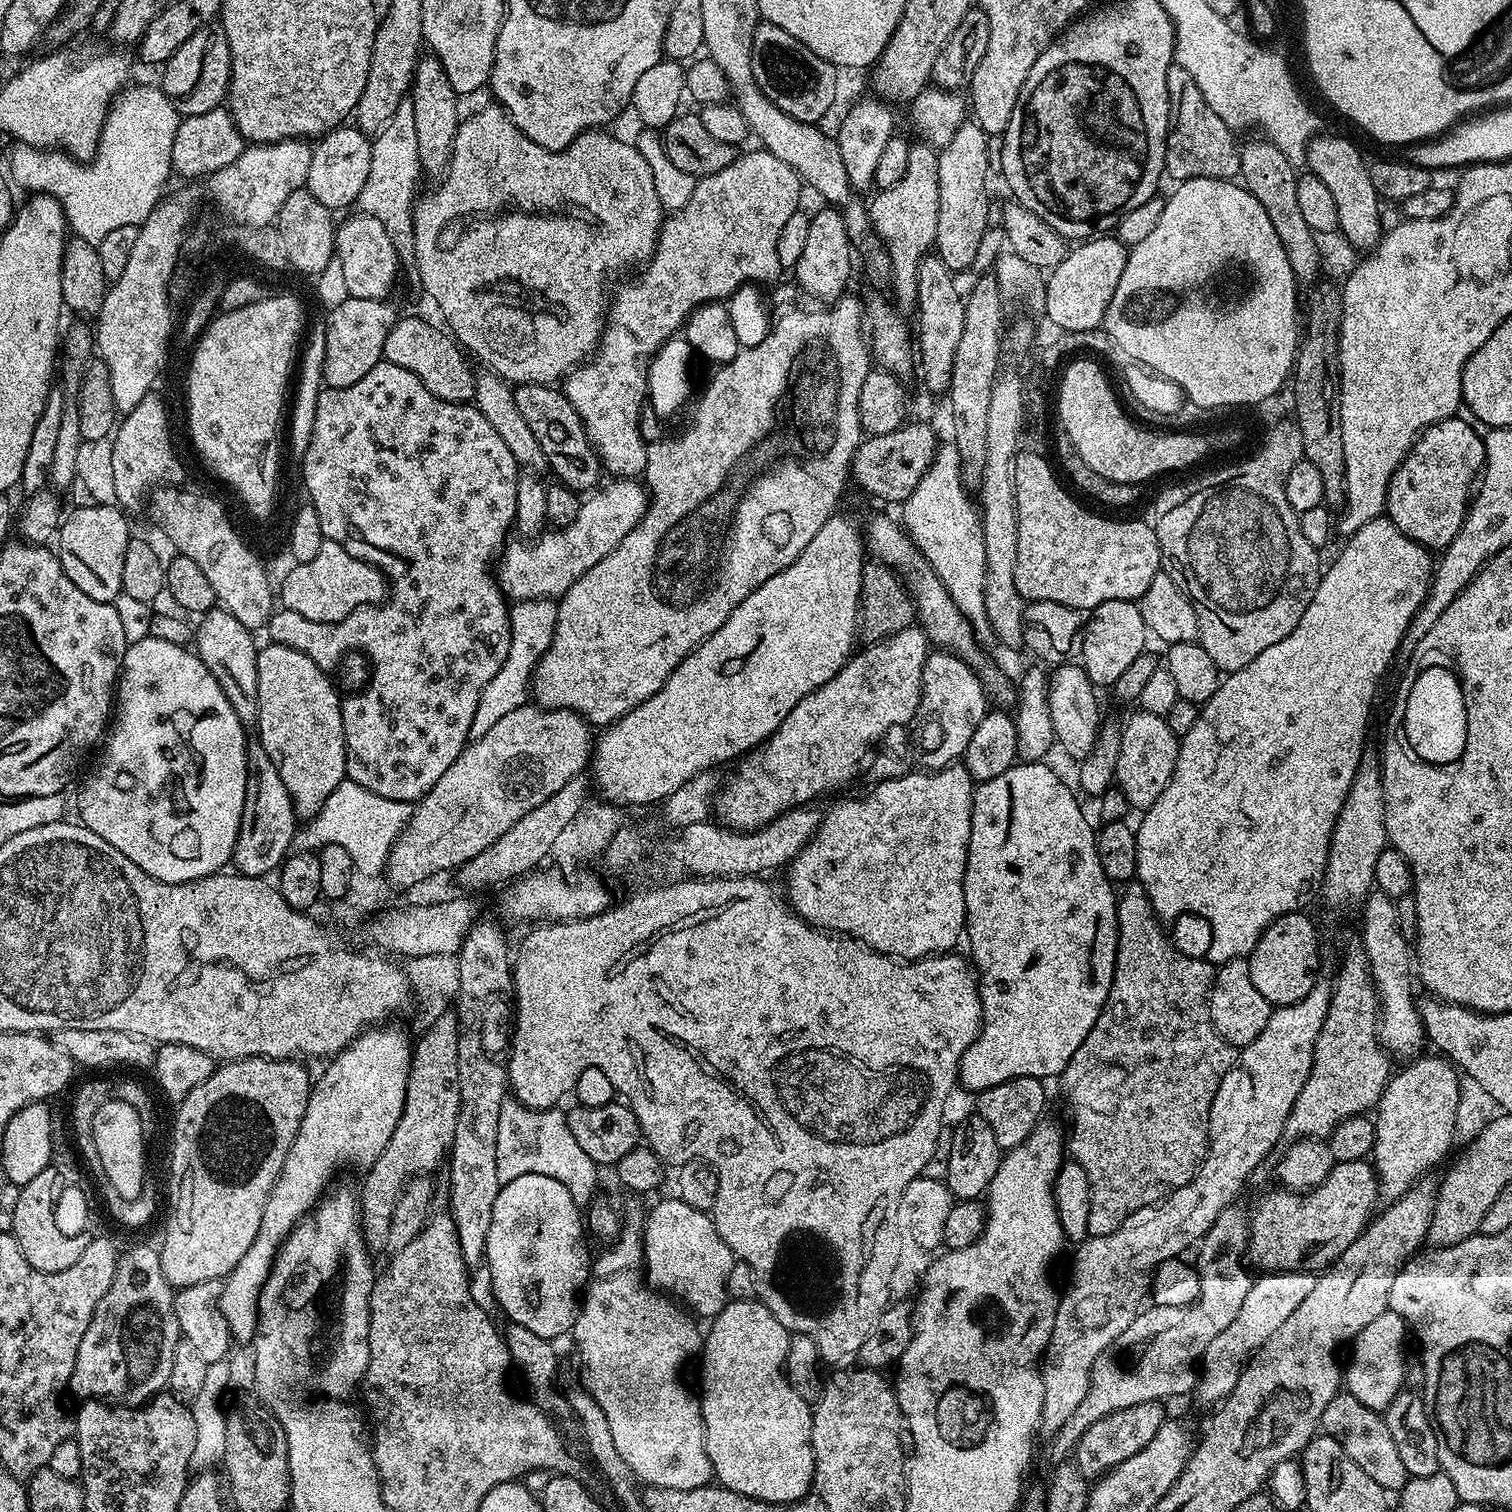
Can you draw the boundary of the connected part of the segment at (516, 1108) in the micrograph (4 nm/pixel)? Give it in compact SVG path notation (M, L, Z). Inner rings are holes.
M506 1096L498 1114L497 1163L500 1184L525 1174L543 1174L566 1186L576 1205L587 1207L595 1197L598 1166L570 1134L567 1115L561 1109L531 1109Z

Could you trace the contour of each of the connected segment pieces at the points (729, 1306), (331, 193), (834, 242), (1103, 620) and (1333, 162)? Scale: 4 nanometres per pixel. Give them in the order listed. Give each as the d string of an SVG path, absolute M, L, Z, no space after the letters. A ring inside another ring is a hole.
M756 1298L751 1300L729 1299L727 1303L725 1303L724 1309L716 1316L711 1317L709 1324L712 1325L709 1326L708 1332L706 1328L706 1335L702 1340L702 1359L699 1361L699 1364L701 1364L700 1392L698 1388L698 1399L700 1402L702 1422L704 1423L706 1454L710 1458L713 1477L718 1481L719 1487L729 1488L738 1494L749 1496L755 1500L761 1500L762 1502L789 1504L795 1500L800 1500L804 1496L809 1495L810 1489L814 1484L812 1478L814 1474L814 1454L812 1453L812 1408L805 1397L798 1395L798 1393L792 1389L787 1376L784 1375L784 1359L786 1358L786 1350L788 1349L788 1342L790 1339L788 1329L784 1328L782 1322L778 1322L778 1318L774 1318L774 1314L770 1314L770 1310Z
M348 127L329 129L315 143L310 160L310 171L305 184L308 192L333 212L338 212L340 208L348 205L351 207L355 203L370 172L371 139L364 135L359 127Z
M820 206L810 216L810 231L806 234L806 247L794 269L794 284L801 293L804 292L816 302L835 302L845 295L848 279L852 276L852 251L854 245L846 234L846 222L843 211L836 206ZM804 291L804 292L803 292Z
M1111 600L1102 602L1097 608L1091 609L1084 626L1084 637L1082 638L1082 650L1079 659L1082 661L1084 673L1089 676L1093 684L1097 686L1114 686L1118 678L1122 678L1122 673L1134 662L1134 658L1145 655L1144 643L1150 640L1150 633L1146 622L1142 622L1140 605L1134 600Z
M1317 134L1308 143L1307 171L1322 178L1324 185L1329 188L1330 195L1338 206L1339 230L1357 250L1375 248L1382 235L1382 227L1380 228L1382 198L1370 182L1368 165L1369 161L1364 160L1363 154L1344 136Z

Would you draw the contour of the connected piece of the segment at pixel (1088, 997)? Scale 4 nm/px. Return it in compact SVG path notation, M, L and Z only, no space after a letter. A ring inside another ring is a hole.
M1013 764L1006 774L998 774L998 778L983 781L975 789L972 797L972 825L970 826L970 846L964 871L964 927L968 948L972 951L971 963L978 973L980 990L980 1032L976 1041L960 1056L958 1084L971 1094L979 1094L990 1090L990 1086L998 1086L1002 1082L1010 1082L1014 1078L1034 1076L1037 1078L1059 1077L1065 1066L1074 1058L1074 1050L1082 1046L1086 1034L1098 1022L1098 1014L1108 997L1108 991L1116 969L1116 902L1117 893L1112 893L1113 881L1106 878L1102 870L1102 862L1098 862L1096 849L1097 833L1092 832L1092 824L1084 817L1080 804L1076 801L1077 793L1064 785L1064 780L1048 765Z

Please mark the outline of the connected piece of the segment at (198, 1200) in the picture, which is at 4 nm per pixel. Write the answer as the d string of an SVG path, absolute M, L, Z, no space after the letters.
M255 1056L245 1060L229 1060L221 1063L216 1071L202 1082L202 1086L194 1086L186 1098L179 1101L176 1117L172 1120L172 1209L168 1212L168 1225L164 1228L164 1241L158 1244L160 1261L162 1262L162 1274L166 1282L173 1289L179 1290L198 1286L198 1282L210 1282L211 1280L223 1281L242 1262L242 1254L250 1250L250 1242L258 1234L258 1226L262 1226L262 1210L266 1210L266 1202L270 1198L270 1190L274 1190L274 1182L282 1170L282 1162L286 1162L286 1154L298 1134L298 1126L306 1114L308 1105L308 1093L312 1091L313 1081L308 1080L308 1072L300 1065L299 1059L267 1060L265 1056Z

